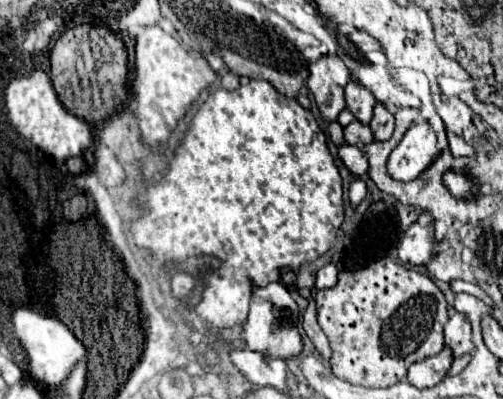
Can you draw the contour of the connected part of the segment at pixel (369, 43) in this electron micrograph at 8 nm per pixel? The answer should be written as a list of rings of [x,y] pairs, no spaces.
[[[353,31],[349,35],[349,39],[357,45],[359,51],[363,53],[369,53],[369,51],[381,51],[381,45],[379,41],[375,41],[375,37],[371,37],[369,33],[363,33],[363,31]]]

